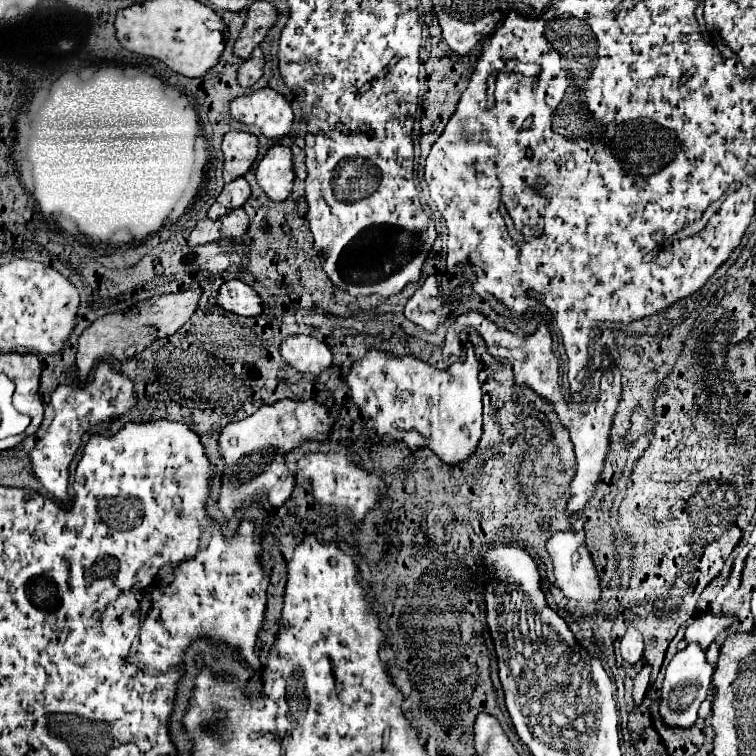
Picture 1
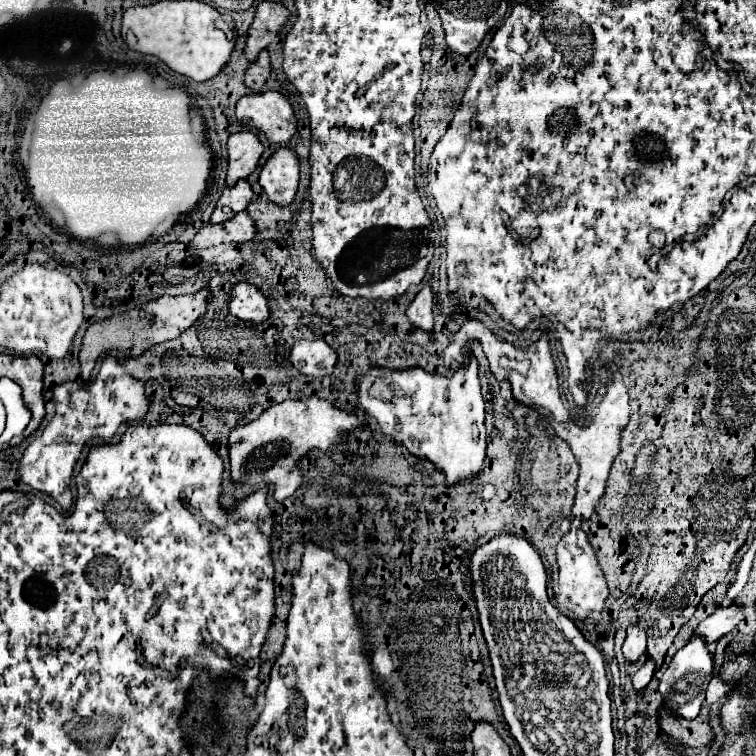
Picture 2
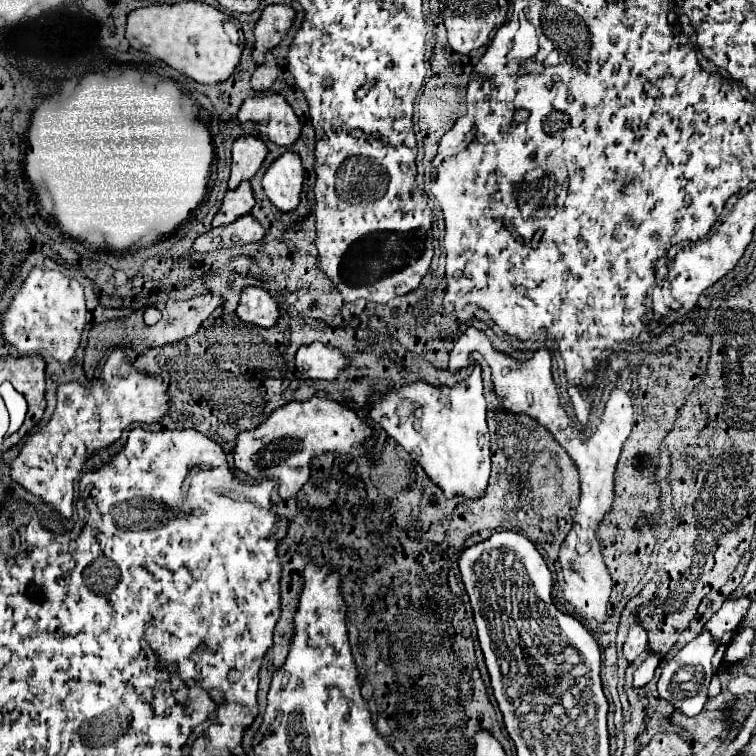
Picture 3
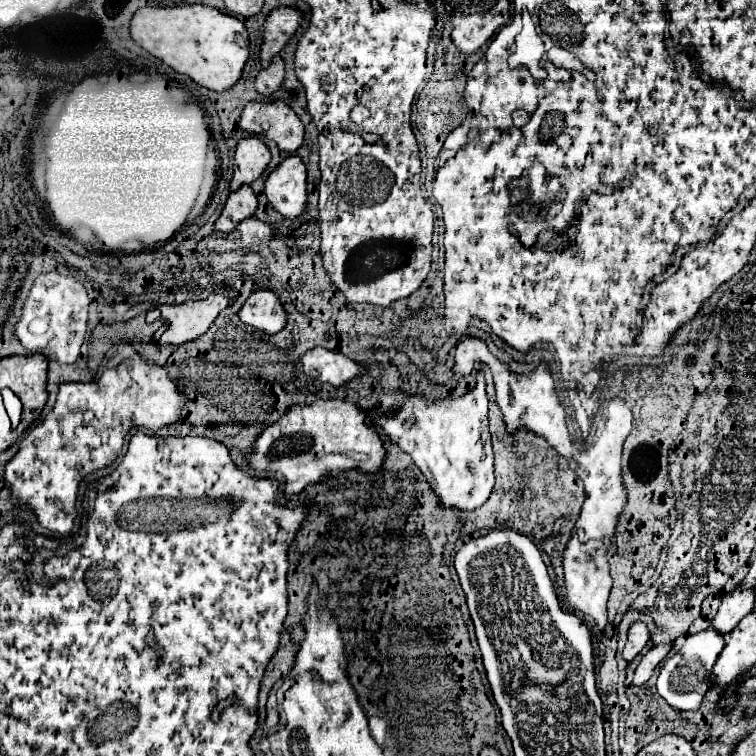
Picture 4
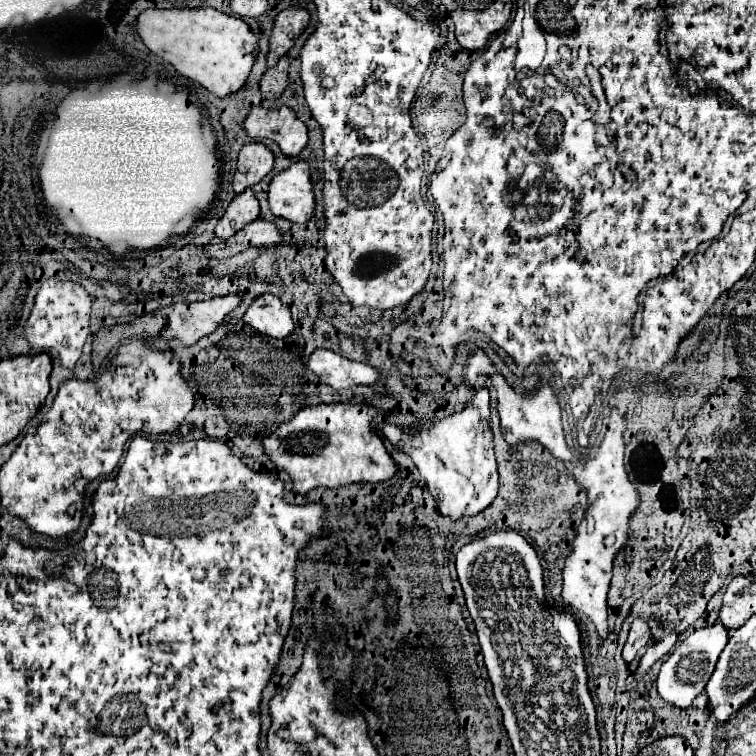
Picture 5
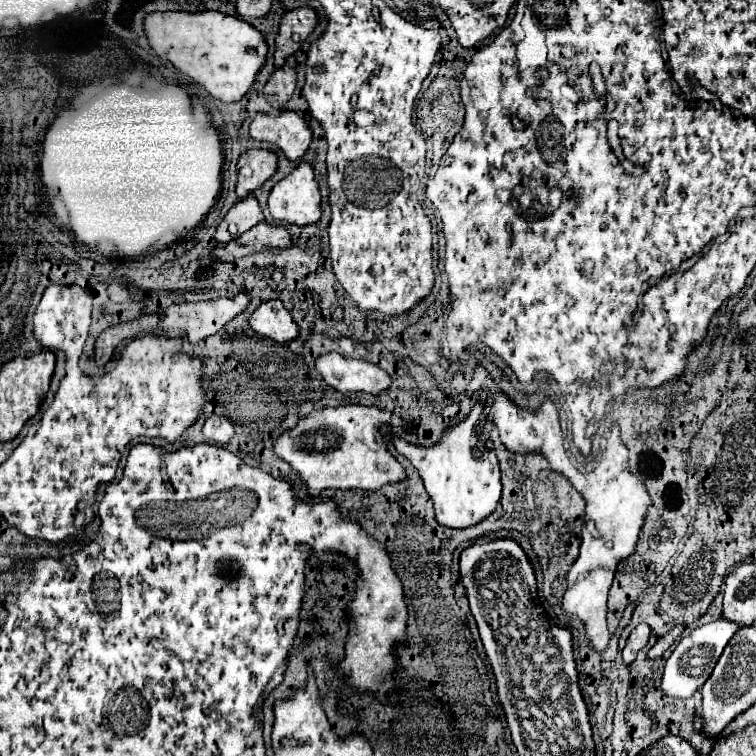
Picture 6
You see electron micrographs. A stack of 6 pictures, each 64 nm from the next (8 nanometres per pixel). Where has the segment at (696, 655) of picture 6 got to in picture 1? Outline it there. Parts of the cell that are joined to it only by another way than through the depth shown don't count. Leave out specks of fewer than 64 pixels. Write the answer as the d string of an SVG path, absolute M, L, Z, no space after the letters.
M688 644L682 650L678 650L674 654L674 658L670 660L666 674L664 674L664 682L662 682L662 698L660 698L660 716L664 718L666 724L670 726L680 726L680 728L690 728L696 722L696 714L700 704L706 698L706 692L710 690L710 682L712 682L712 674L714 668L708 664L704 650L700 648L700 644Z

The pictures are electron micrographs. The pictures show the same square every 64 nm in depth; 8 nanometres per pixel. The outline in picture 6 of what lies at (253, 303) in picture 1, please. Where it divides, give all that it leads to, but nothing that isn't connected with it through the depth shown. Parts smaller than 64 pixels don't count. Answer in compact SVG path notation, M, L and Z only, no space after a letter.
M270 300L260 304L250 316L250 326L254 332L272 338L274 342L290 342L298 338L298 324L294 324L290 312L280 300Z

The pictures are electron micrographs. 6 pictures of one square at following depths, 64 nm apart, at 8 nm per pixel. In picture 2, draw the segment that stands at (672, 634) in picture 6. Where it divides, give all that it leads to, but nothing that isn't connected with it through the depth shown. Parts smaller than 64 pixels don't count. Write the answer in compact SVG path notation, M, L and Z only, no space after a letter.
M648 658L644 662L644 666L632 676L632 684L634 684L634 690L642 690L654 676L654 662Z

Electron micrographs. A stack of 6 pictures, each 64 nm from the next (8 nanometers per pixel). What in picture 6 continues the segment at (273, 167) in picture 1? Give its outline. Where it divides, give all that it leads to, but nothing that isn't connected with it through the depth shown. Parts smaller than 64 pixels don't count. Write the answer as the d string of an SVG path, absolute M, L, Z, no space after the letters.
M302 162L292 174L272 188L268 210L274 220L296 226L306 226L320 220L320 186L314 180L310 164Z

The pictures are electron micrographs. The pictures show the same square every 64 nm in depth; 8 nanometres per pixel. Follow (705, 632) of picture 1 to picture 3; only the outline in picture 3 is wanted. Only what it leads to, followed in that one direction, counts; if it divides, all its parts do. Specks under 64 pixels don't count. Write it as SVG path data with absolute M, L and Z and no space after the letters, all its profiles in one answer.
M736 596L736 598L728 598L724 600L722 608L706 622L704 630L712 632L712 636L716 640L720 640L726 632L734 632L740 622L744 620L746 612L748 612L748 606L750 606L750 598L748 596Z

